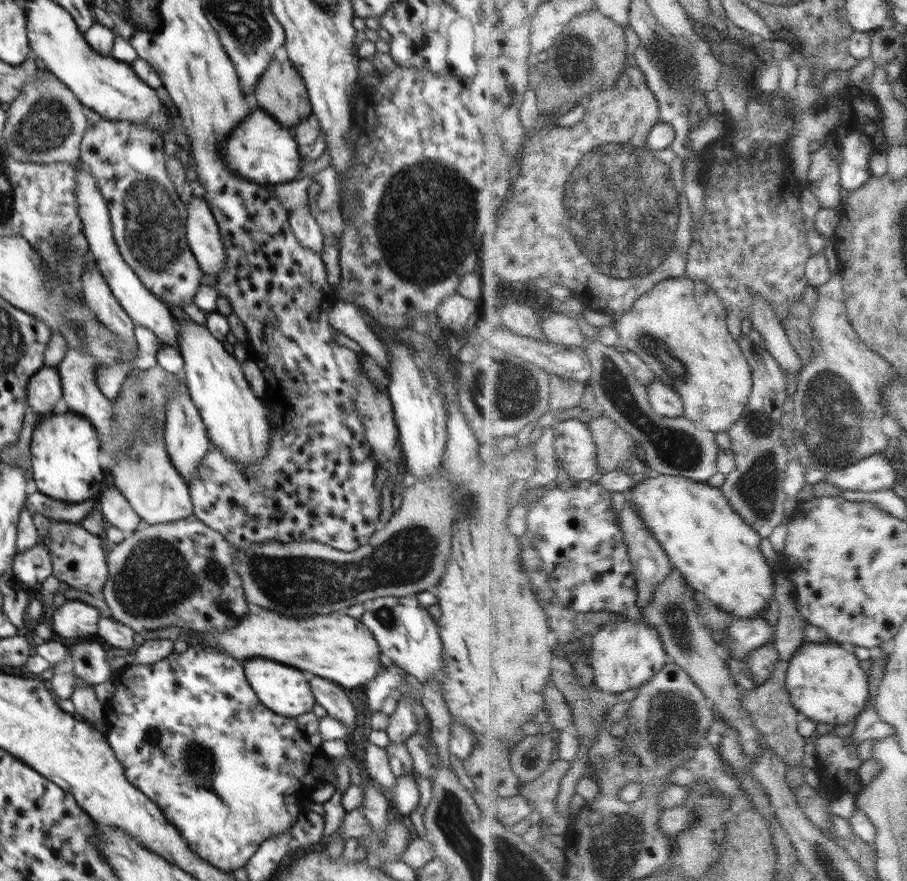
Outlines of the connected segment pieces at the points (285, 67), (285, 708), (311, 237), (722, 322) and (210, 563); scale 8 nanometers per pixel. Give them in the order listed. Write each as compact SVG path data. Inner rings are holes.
M282 54L274 56L269 61L268 67L264 70L262 77L258 79L253 93L257 98L258 107L262 111L270 113L282 126L290 129L298 125L302 118L310 117L310 113L313 112L302 75L298 73L293 63Z
M250 658L244 662L244 674L260 702L276 714L294 719L300 714L312 711L316 704L316 698L308 686L308 680L304 678L304 674L300 670L296 670L292 666L276 664L274 660L266 660L266 658Z
M301 206L288 210L289 225L296 239L308 249L316 249L321 252L324 248L323 232L309 208Z
M686 274L663 280L654 290L644 294L635 307L614 323L620 343L638 353L666 384L672 385L685 401L685 417L704 424L714 433L729 432L743 419L751 404L755 388L755 372L740 341L728 328L728 308L710 283L703 284Z
M194 514L188 518L168 524L142 525L138 531L126 537L120 544L114 544L112 550L106 556L108 579L106 579L104 589L102 589L99 596L108 604L110 613L107 615L126 626L130 626L136 634L140 634L142 637L145 636L146 632L150 632L150 630L160 630L160 628L169 626L189 628L197 632L205 632L210 629L224 632L226 628L234 628L240 622L240 618L248 614L248 602L242 588L242 579L240 579L236 569L234 569L234 551L232 550L231 545L222 537L222 533L213 530L204 522L198 520Z

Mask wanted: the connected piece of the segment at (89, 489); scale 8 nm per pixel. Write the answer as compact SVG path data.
M69 411L56 414L36 424L32 434L33 488L46 496L70 503L80 503L97 498L102 488L100 448L96 430L88 419Z

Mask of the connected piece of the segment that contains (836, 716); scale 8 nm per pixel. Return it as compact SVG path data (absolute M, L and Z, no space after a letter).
M807 642L796 652L787 676L793 703L815 723L850 724L871 700L871 679L851 646L840 642Z

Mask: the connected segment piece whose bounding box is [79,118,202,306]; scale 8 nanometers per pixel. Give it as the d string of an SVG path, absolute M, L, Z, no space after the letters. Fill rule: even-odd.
M102 118L85 131L81 141L79 158L86 162L90 174L96 178L96 186L100 188L100 194L103 194L104 203L108 207L114 238L126 264L162 302L170 302L176 306L194 302L194 296L202 284L202 271L192 250L188 248L185 232L188 208L180 201L174 183L167 174L160 131L150 127L148 123Z

